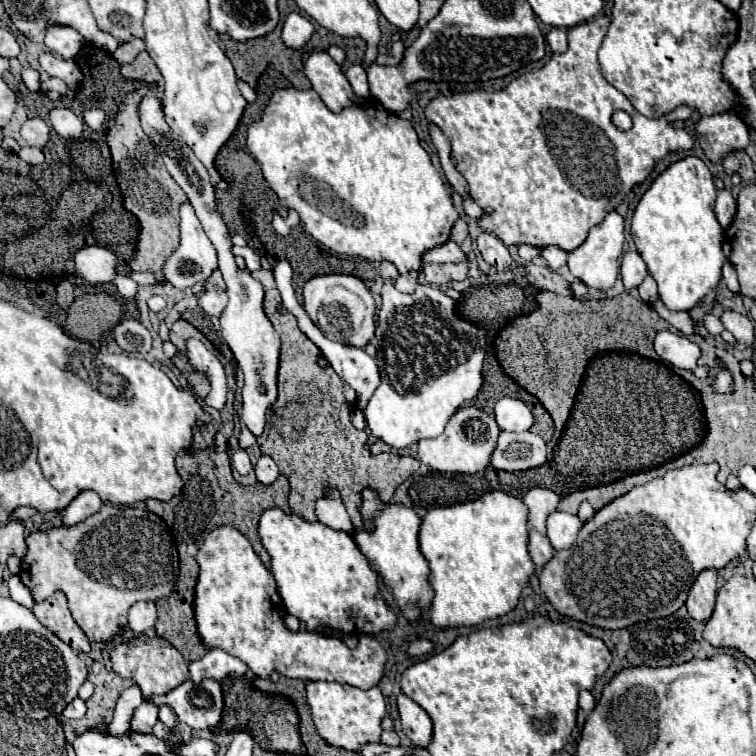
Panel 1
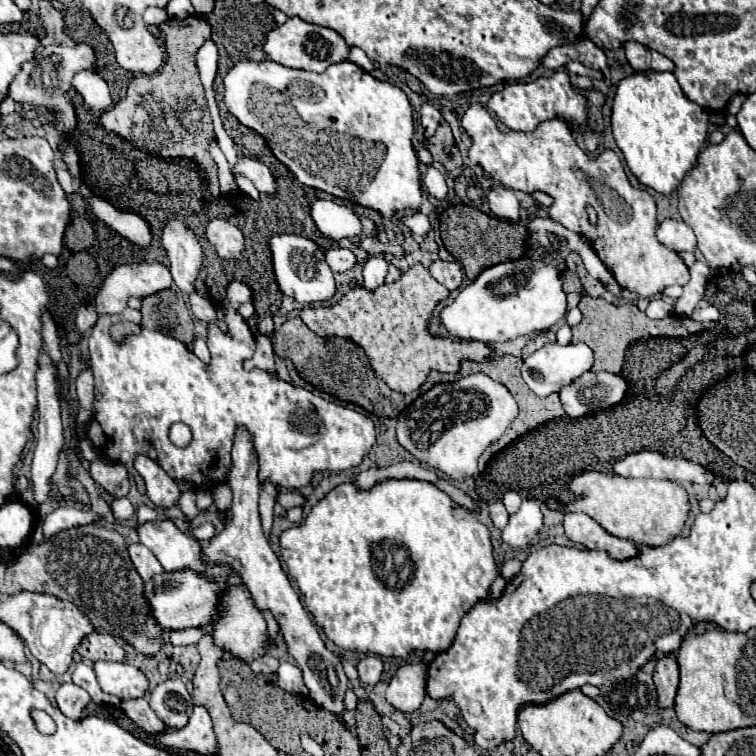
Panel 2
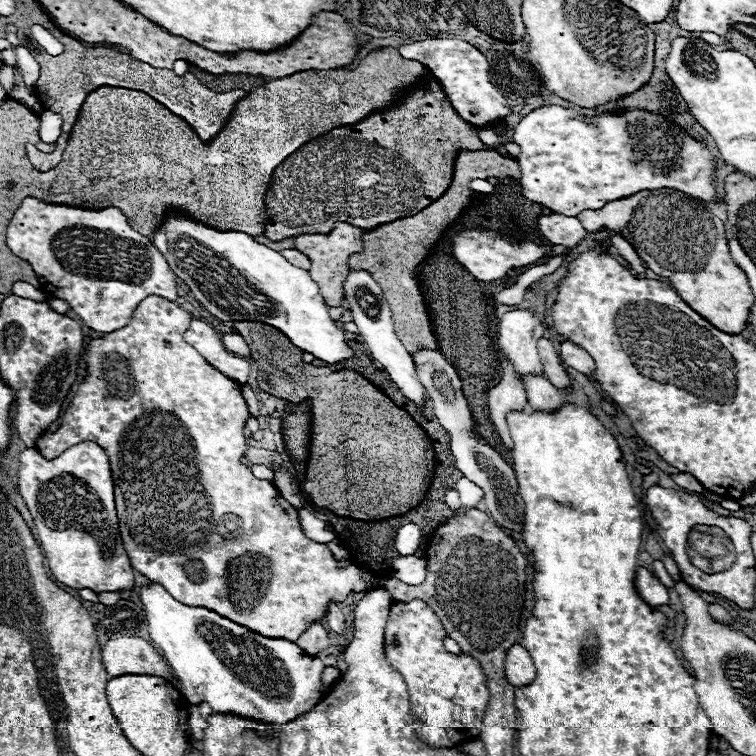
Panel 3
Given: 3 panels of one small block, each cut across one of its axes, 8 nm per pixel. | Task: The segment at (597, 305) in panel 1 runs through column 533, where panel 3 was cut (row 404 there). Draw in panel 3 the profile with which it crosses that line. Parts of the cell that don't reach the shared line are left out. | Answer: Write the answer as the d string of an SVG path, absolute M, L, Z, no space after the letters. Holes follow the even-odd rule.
M236 320L234 330L250 348L252 362L258 368L256 380L264 392L290 402L298 402L302 398L312 400L310 454L302 488L316 506L326 508L342 518L384 520L390 516L402 516L424 500L434 476L434 448L426 432L412 420L408 412L398 408L388 396L384 396L354 370L332 372L330 368L304 364L300 348L296 348L280 330L268 324Z

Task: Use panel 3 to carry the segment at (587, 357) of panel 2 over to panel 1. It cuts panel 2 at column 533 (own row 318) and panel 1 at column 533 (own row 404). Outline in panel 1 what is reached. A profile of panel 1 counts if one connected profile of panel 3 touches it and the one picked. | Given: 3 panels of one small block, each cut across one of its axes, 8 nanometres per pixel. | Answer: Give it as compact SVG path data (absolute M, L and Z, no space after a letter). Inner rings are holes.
M500 398L494 406L494 418L504 432L526 432L534 424L530 408L518 398Z

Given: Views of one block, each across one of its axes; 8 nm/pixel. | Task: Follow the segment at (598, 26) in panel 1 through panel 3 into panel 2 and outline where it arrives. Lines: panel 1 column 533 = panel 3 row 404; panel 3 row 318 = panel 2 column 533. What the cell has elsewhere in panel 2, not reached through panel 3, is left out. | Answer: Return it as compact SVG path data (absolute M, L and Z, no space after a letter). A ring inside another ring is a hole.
M478 103L468 106L460 124L468 132L468 136L472 138L472 146L468 152L472 164L480 166L486 176L490 176L494 182L502 184L504 188L528 190L528 192L540 190L540 192L551 196L554 202L548 208L548 217L552 218L554 222L566 226L568 230L584 236L590 242L590 246L594 248L594 252L598 254L598 258L602 260L602 264L612 272L612 276L616 278L616 282L622 288L626 288L634 294L640 294L642 298L652 298L668 286L674 286L674 284L684 286L690 280L690 272L688 272L686 264L682 262L682 258L674 250L662 246L656 240L658 222L656 222L654 198L648 192L636 190L630 186L626 172L622 168L622 162L620 162L616 152L604 150L598 156L588 156L576 144L570 126L560 118L544 120L542 124L538 124L538 128L534 132L512 132L512 130L502 132L498 128L496 118L482 104ZM586 206L592 206L596 210L596 216L598 216L596 224L590 224Z

